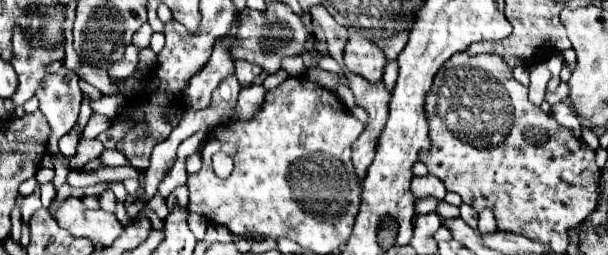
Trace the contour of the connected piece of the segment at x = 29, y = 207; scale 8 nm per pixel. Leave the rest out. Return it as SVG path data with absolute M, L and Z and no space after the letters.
M36 189L32 195L24 197L24 201L22 201L22 219L24 219L27 225L29 225L30 222L30 215L32 215L38 207L42 207L42 203L40 203L40 189Z

